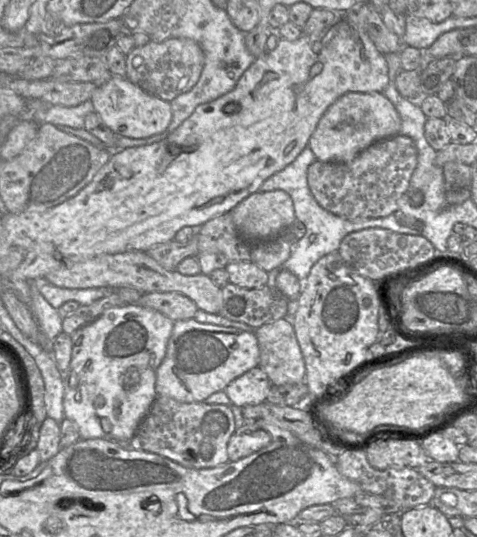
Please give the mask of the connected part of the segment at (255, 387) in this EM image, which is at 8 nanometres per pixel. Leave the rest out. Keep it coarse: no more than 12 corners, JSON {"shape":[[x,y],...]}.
{"shape":[[257,366],[225,393],[238,407],[266,402],[271,386]]}

